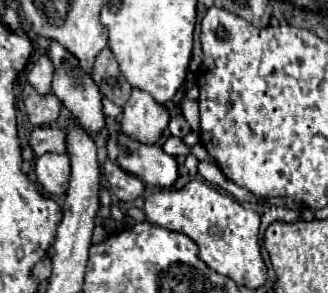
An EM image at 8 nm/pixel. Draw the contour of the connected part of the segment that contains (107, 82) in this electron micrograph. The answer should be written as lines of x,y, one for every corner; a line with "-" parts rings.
104,48
94,62
92,68
92,78
98,84
100,92
110,98
114,104
124,106
126,100
130,98
132,86
126,82
126,78
120,72
120,66
114,58
114,54
110,52
110,48

